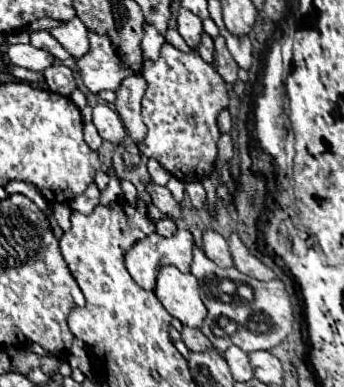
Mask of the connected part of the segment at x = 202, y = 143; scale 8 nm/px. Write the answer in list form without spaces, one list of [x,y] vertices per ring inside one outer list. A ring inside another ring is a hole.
[[[170,42],[162,44],[158,60],[146,60],[142,74],[148,82],[142,98],[142,116],[148,128],[138,150],[154,158],[172,176],[182,182],[204,180],[210,176],[216,160],[216,142],[220,138],[218,114],[228,106],[228,86],[214,68],[200,58],[196,50],[180,52]]]

